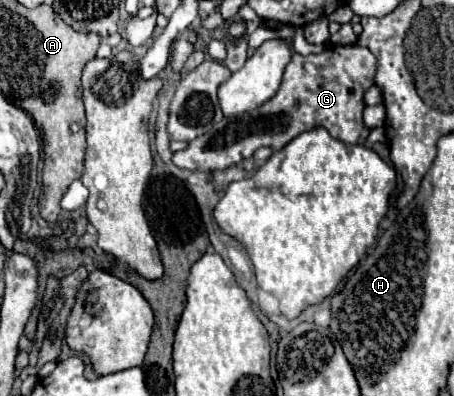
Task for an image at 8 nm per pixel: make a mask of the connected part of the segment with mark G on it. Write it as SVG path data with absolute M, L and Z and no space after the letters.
M327 45L319 55L295 53L285 69L283 83L273 99L255 111L223 119L213 129L193 139L187 149L173 153L173 163L189 171L227 169L253 157L259 147L279 151L299 133L325 127L335 139L345 143L365 143L369 129L363 125L363 93L373 85L375 55L359 45Z

